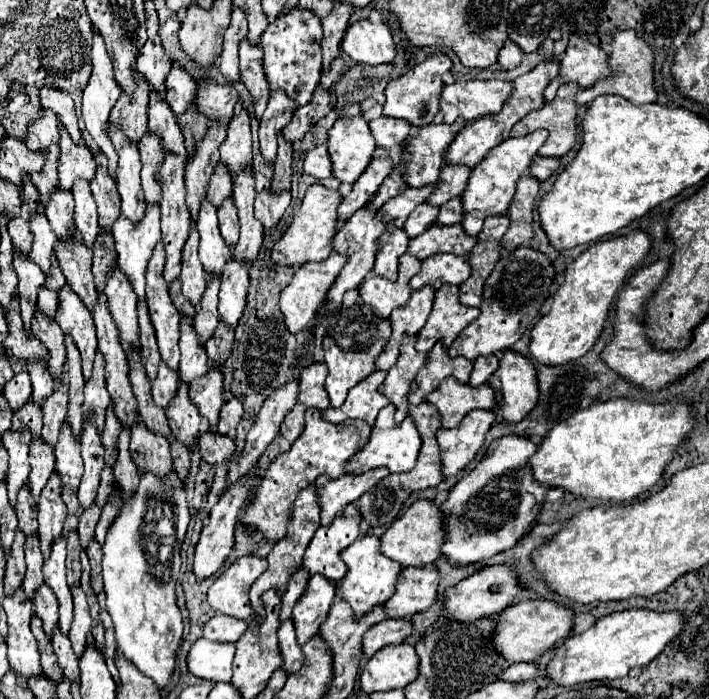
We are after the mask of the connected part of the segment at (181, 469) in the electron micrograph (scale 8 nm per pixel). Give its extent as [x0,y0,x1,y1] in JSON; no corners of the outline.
[172,442,190,482]

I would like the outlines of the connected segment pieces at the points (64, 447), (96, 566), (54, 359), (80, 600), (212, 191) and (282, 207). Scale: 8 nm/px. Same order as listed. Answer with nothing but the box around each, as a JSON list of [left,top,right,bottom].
[[54,424,84,492],[86,540,104,594],[32,312,66,382],[70,588,90,658],[208,164,232,206],[254,190,290,230]]

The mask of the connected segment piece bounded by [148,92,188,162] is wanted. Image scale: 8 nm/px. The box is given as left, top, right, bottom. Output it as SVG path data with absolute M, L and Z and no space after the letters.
M150 92L148 128L150 128L152 134L158 134L166 152L178 154L180 158L186 158L186 162L188 162L188 154L186 154L186 148L184 148L184 138L182 138L182 132L176 124L176 118L174 118L170 106L166 104L166 100L156 92Z

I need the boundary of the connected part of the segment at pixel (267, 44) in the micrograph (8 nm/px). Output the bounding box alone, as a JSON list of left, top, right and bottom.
[260,8,322,106]

